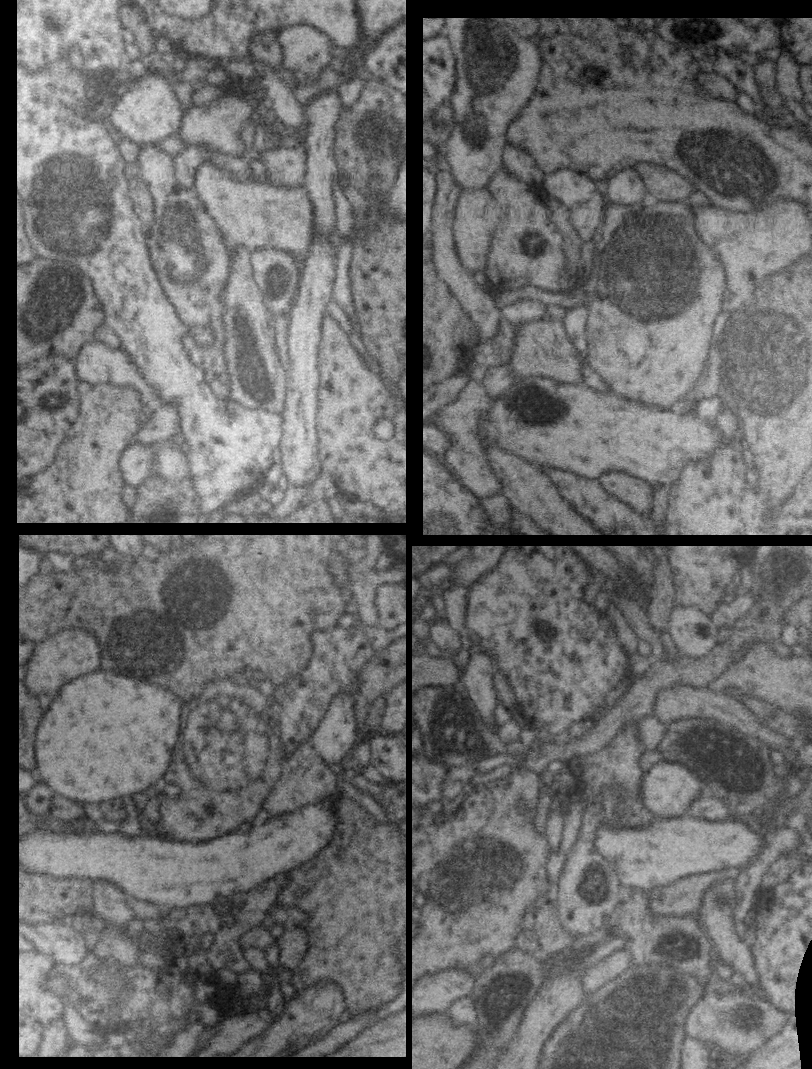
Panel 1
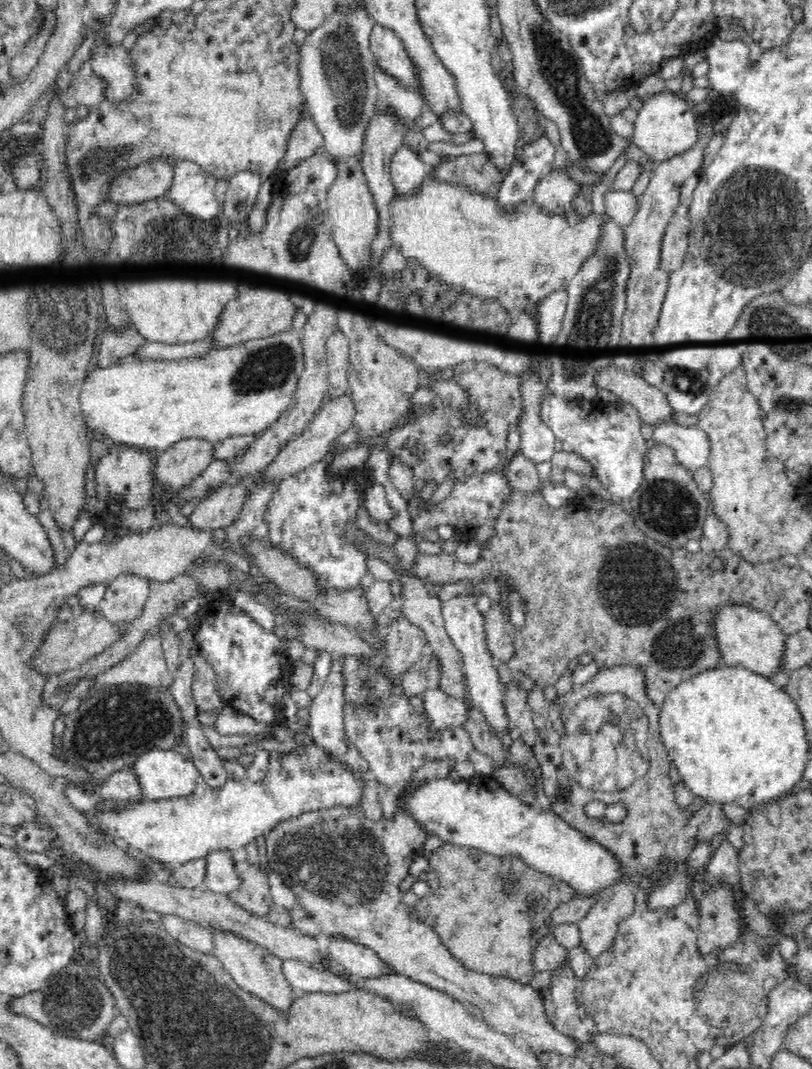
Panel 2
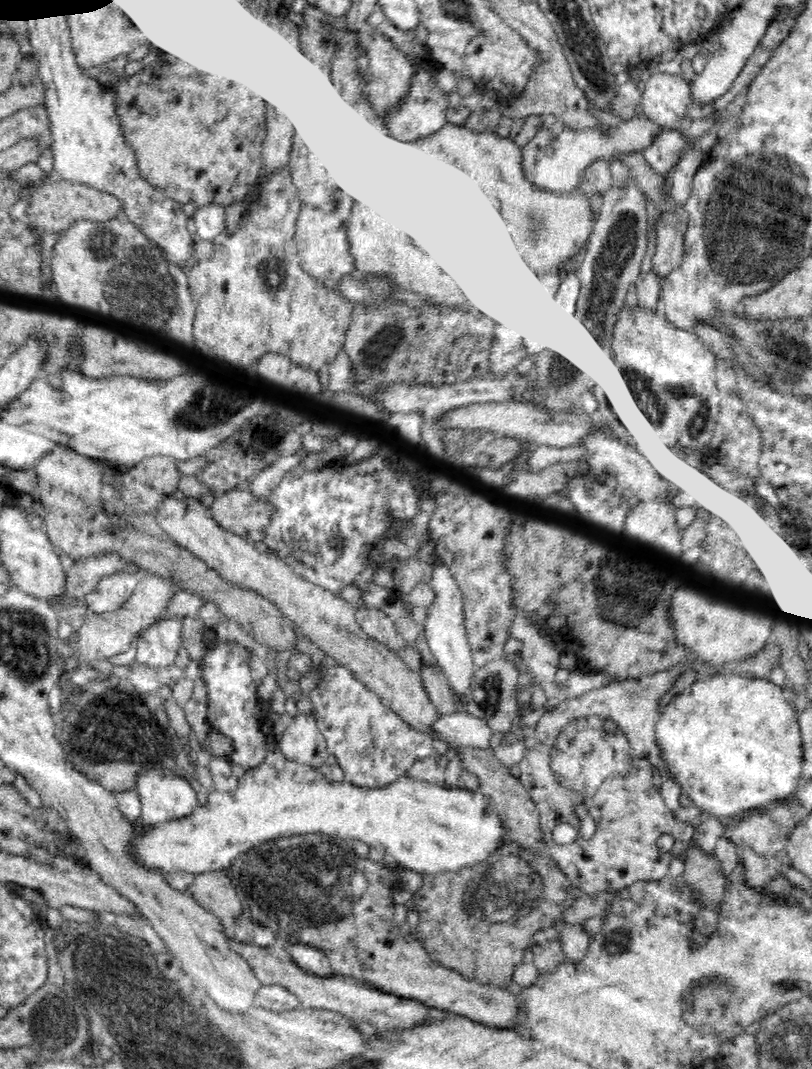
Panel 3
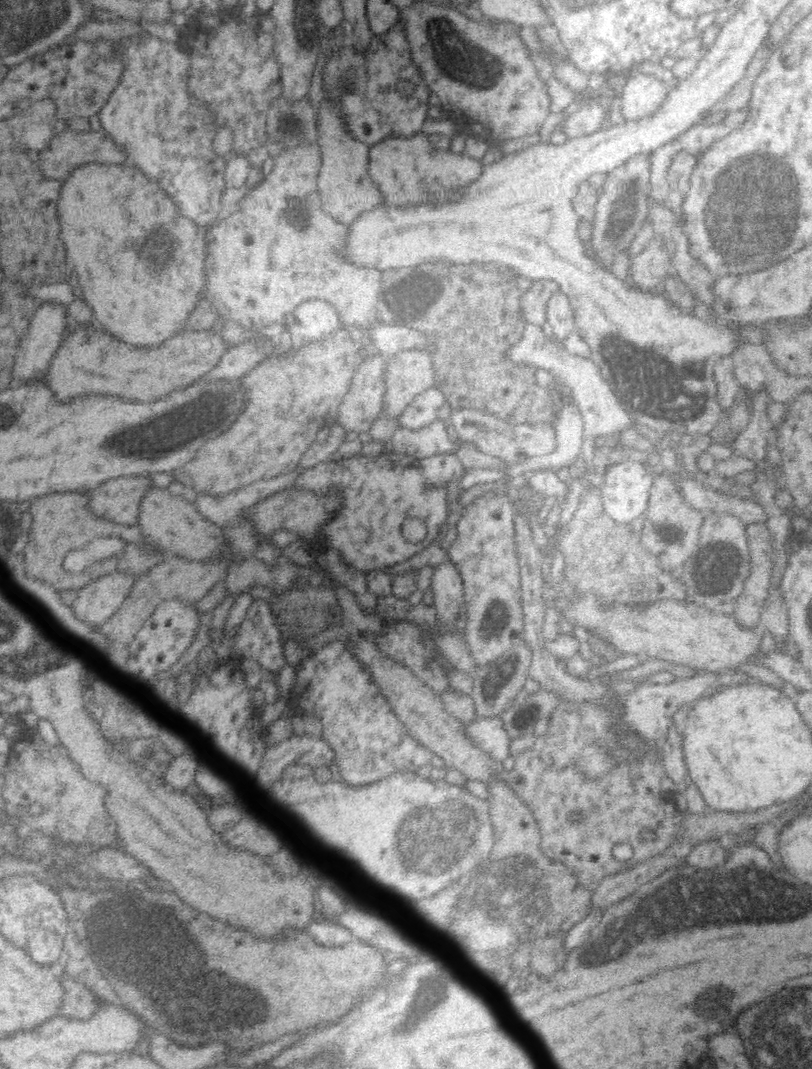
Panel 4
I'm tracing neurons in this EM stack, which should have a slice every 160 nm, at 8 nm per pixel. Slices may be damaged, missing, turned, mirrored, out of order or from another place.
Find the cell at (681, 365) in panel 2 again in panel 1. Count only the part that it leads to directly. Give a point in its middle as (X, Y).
(98, 364)

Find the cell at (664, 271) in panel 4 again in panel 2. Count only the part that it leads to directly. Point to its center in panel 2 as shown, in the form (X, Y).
(675, 240)

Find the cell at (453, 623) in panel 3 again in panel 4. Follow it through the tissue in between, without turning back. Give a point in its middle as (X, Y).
(447, 590)

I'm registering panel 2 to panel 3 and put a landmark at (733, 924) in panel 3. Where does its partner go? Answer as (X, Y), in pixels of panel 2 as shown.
(749, 912)

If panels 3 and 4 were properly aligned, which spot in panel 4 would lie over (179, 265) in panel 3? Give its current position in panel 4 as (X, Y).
(204, 220)

